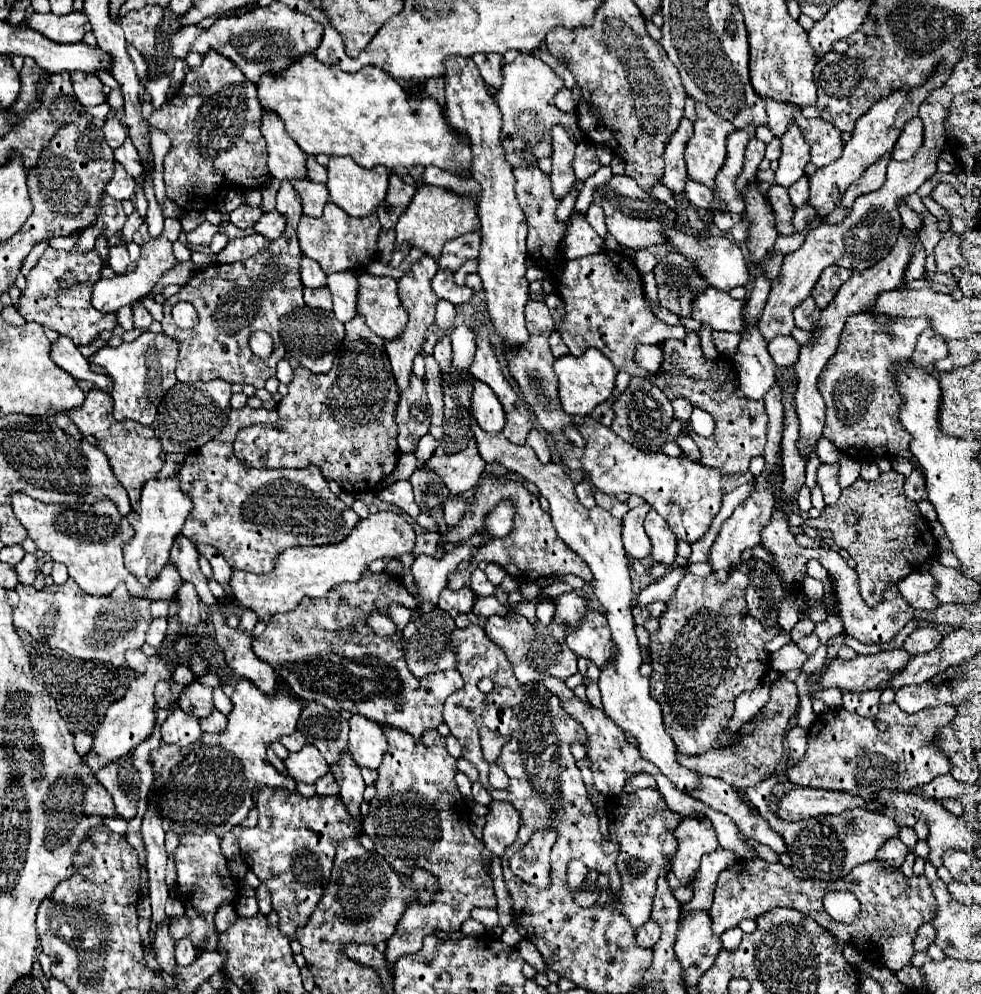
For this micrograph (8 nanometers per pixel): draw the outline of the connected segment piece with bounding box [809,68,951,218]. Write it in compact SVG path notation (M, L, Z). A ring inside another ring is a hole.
M939 68L937 74L933 74L923 86L911 88L909 92L897 90L891 96L881 98L877 104L873 104L873 108L867 114L863 114L863 118L857 122L857 126L855 126L855 130L851 134L851 140L845 144L843 156L839 160L831 162L831 164L819 168L813 176L809 176L809 204L817 210L819 218L825 218L835 210L835 206L841 202L845 190L853 182L857 182L857 178L867 170L867 166L877 162L881 156L889 154L889 150L895 146L905 122L917 116L919 106L927 98L927 94L931 90L935 90L937 86L941 86L949 78L949 74L951 74L949 70Z

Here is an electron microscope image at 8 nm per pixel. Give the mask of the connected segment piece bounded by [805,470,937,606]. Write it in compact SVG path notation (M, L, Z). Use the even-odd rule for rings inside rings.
M891 470L891 472L883 472L877 480L867 482L863 478L859 478L853 486L843 488L839 500L833 506L825 506L821 510L819 518L807 518L805 524L813 526L813 528L825 528L833 532L833 542L837 546L847 546L847 552L851 554L851 558L857 562L857 574L859 574L859 586L861 586L861 594L863 600L869 606L875 606L877 602L881 602L881 594L889 584L897 584L901 578L905 578L907 574L911 574L915 568L921 568L921 564L929 558L935 558L937 554L937 540L931 534L931 528L927 524L927 520L923 516L919 516L919 508L915 502L909 502L909 498L905 498L903 494L903 482L905 476ZM853 510L861 510L861 522L855 526L847 526L845 524L845 516L847 512Z

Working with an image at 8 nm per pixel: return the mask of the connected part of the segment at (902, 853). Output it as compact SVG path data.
M891 838L889 842L885 842L879 852L877 852L877 858L891 864L891 866L901 866L905 856L907 856L909 848L899 840L899 838Z

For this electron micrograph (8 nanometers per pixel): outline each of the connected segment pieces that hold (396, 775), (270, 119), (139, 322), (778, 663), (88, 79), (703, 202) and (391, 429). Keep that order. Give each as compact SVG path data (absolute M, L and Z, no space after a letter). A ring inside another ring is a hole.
M381 726L381 728L385 730L389 748L383 756L383 764L377 770L379 772L379 778L375 782L377 794L369 802L369 814L367 814L367 820L363 820L363 832L373 840L377 854L381 854L385 862L389 862L393 870L397 870L397 874L409 876L413 874L415 868L423 868L429 874L433 874L439 884L439 890L437 890L439 894L433 896L429 904L421 904L413 900L409 908L405 908L405 914L401 916L401 920L397 922L397 930L393 938L389 938L387 952L385 952L387 966L389 970L393 970L393 962L397 962L397 958L421 950L425 934L431 934L435 930L453 934L461 928L461 924L467 918L471 918L473 908L477 906L495 908L497 898L493 892L493 882L483 868L483 858L481 858L483 842L477 840L471 832L461 832L461 824L465 826L465 822L461 822L461 814L459 814L463 806L463 796L459 794L457 784L455 784L457 760L449 756L445 738L437 730L427 730L423 738L415 740L411 734L405 734L403 730L397 730L391 726Z
M263 114L261 124L263 138L267 140L269 170L277 180L305 180L307 178L307 156L305 152L285 134L283 122L277 114Z
M133 304L133 314L135 314L135 328L149 328L149 324L153 322L153 316L139 304Z
M789 642L781 650L773 652L769 656L769 662L777 672L789 672L789 670L801 670L801 666L807 662L807 656L801 650L797 650L793 642Z
M71 72L73 90L77 94L77 100L83 106L97 106L105 102L103 94L103 82L97 78L97 74L91 72Z
M687 180L687 194L685 196L699 210L711 210L713 204L717 204L717 200L713 198L713 190L709 190L707 186L701 186L693 180Z
M361 316L345 324L341 350L327 374L313 374L297 366L287 388L287 396L277 404L279 420L275 424L251 426L251 438L249 428L239 430L233 444L239 460L253 468L317 464L327 480L335 480L349 494L371 490L395 470L399 460L395 424L399 386L385 354L385 340L373 334Z

